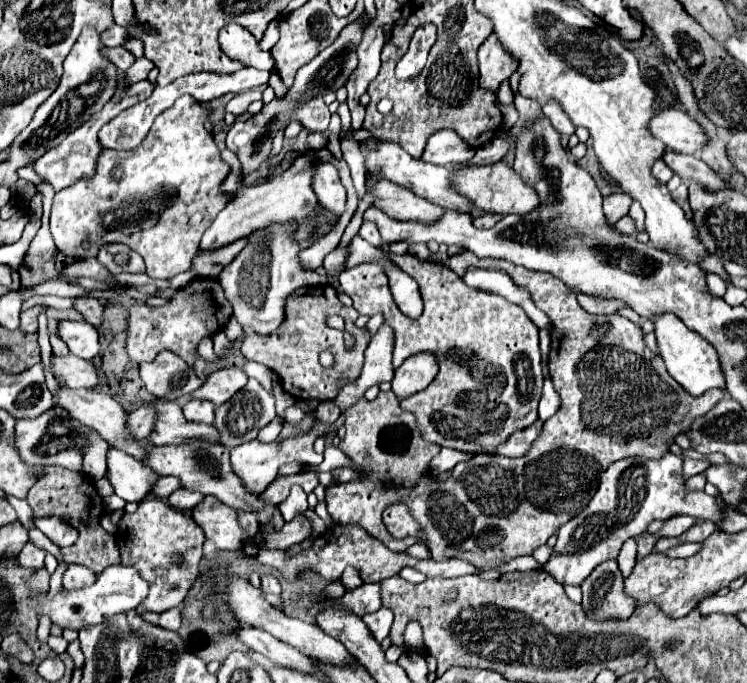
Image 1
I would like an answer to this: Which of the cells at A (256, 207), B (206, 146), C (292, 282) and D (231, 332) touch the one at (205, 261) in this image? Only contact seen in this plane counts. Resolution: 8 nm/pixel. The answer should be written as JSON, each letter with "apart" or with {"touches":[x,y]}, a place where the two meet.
{"A":{"touches":[224,244]},"B":{"touches":[191,259]},"C":{"touches":[235,257]},"D":"apart"}

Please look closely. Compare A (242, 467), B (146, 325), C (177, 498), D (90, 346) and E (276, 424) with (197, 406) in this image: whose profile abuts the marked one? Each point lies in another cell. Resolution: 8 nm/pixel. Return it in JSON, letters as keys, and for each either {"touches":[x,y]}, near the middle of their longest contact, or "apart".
{"A":"apart","B":"apart","C":"apart","D":"apart","E":"apart"}

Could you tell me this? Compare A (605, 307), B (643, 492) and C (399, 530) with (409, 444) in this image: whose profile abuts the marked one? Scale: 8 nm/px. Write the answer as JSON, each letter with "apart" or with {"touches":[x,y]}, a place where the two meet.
{"A":{"touches":[590,312]},"B":{"touches":[599,481]},"C":{"touches":[409,514]}}

